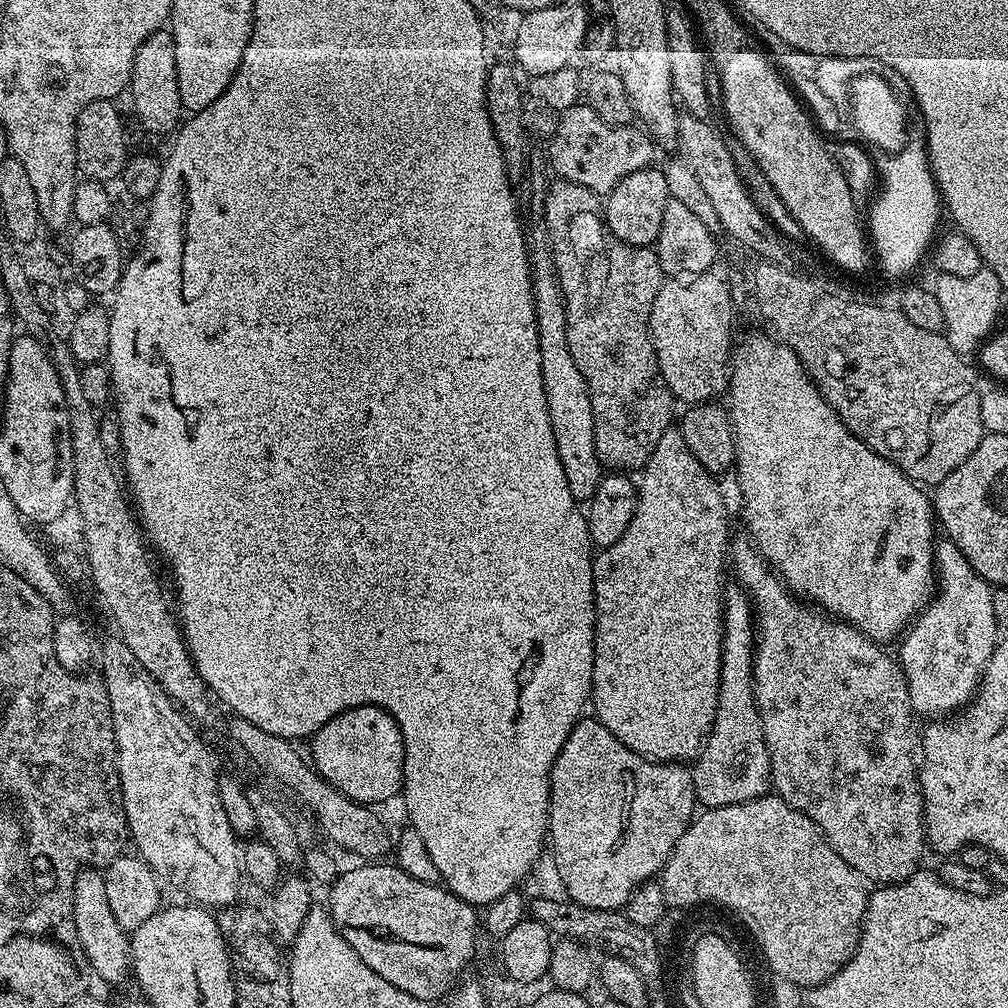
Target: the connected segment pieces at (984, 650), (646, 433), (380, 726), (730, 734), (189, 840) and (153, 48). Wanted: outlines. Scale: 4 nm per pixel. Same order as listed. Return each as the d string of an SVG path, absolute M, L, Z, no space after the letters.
M944 538L936 545L936 575L938 591L923 612L917 615L899 641L898 663L908 680L913 713L929 712L929 717L944 718L955 714L972 703L980 677L990 662L998 643L998 625L994 618L993 585L987 584L974 570L974 566L962 554L951 538Z
M557 179L548 189L548 197L545 200L545 214L549 218L551 236L554 237L555 243L556 261L559 263L560 276L563 277L563 286L566 290L564 305L566 306L567 334L571 339L572 352L575 353L576 358L579 360L580 368L584 369L586 382L588 383L588 393L592 395L594 430L596 431L596 453L598 454L601 465L605 469L643 469L658 446L658 438L662 438L662 434L673 423L672 404L674 405L674 397L672 391L668 389L668 384L664 381L664 375L660 372L660 367L656 361L656 348L652 345L652 330L648 327L650 314L654 310L654 298L658 298L658 290L666 279L664 271L658 262L655 251L651 247L635 248L619 240L610 231L608 221L604 219L601 197L595 192L586 190L586 186L578 186L569 180Z
M377 704L346 710L310 738L310 763L317 775L356 804L377 806L401 795L404 788L404 739L390 713Z
M739 586L729 587L724 594L724 641L716 717L704 747L695 757L696 768L691 769L696 799L705 809L750 802L765 795L770 788L770 754L766 750L752 689L752 657L756 654L757 631L754 605L748 593Z
M122 639L106 641L104 649L101 652L99 649L98 664L99 660L99 671L110 698L112 725L116 735L116 764L120 767L120 791L124 794L128 831L131 843L136 843L135 851L161 881L169 880L178 891L193 896L197 905L212 910L235 905L241 899L242 848L235 830L230 822L226 822L222 798L218 798L218 771L211 750L191 728L193 725L189 717L164 692L150 671L138 662Z
M169 29L156 31L138 48L138 53L134 56L134 66L131 67L129 94L138 120L148 133L164 136L177 131L184 111L181 106L181 94L178 91L174 40Z

